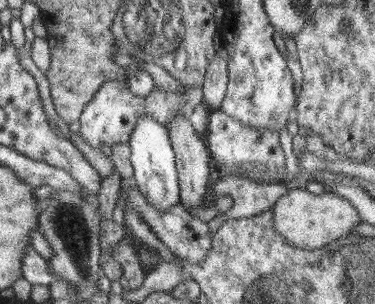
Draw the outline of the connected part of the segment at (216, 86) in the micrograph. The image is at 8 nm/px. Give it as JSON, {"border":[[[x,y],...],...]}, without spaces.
{"border":[[[215,55],[208,64],[202,84],[204,103],[211,110],[218,110],[227,92],[229,69],[227,61]]]}

